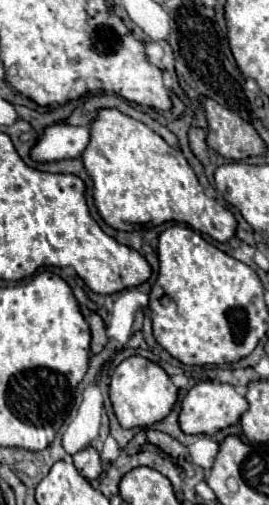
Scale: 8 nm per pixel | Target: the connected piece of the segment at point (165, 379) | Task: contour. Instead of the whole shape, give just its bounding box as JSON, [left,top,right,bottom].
[110,355,178,429]

